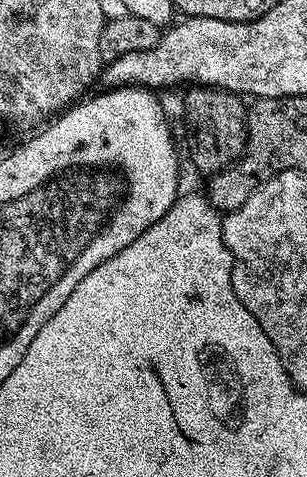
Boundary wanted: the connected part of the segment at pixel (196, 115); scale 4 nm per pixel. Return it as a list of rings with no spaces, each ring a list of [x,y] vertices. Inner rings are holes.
[[[189,85],[184,94],[188,113],[188,130],[192,133],[192,166],[203,176],[219,174],[231,166],[244,150],[248,139],[248,115],[241,95],[231,94],[216,86]]]

